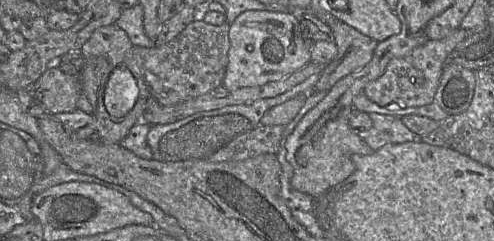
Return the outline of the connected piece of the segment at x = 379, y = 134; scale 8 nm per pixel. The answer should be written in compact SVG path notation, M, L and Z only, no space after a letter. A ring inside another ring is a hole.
M369 113L369 116L373 122L371 129L359 135L374 152L386 144L413 142L419 138L399 117L378 113Z

